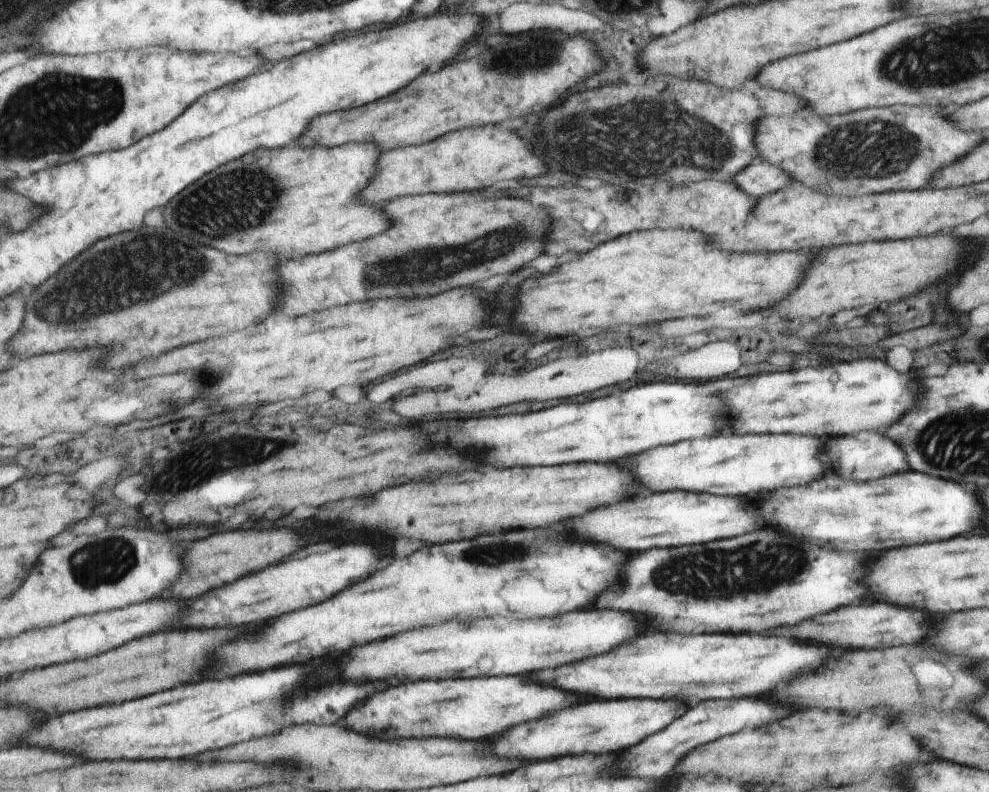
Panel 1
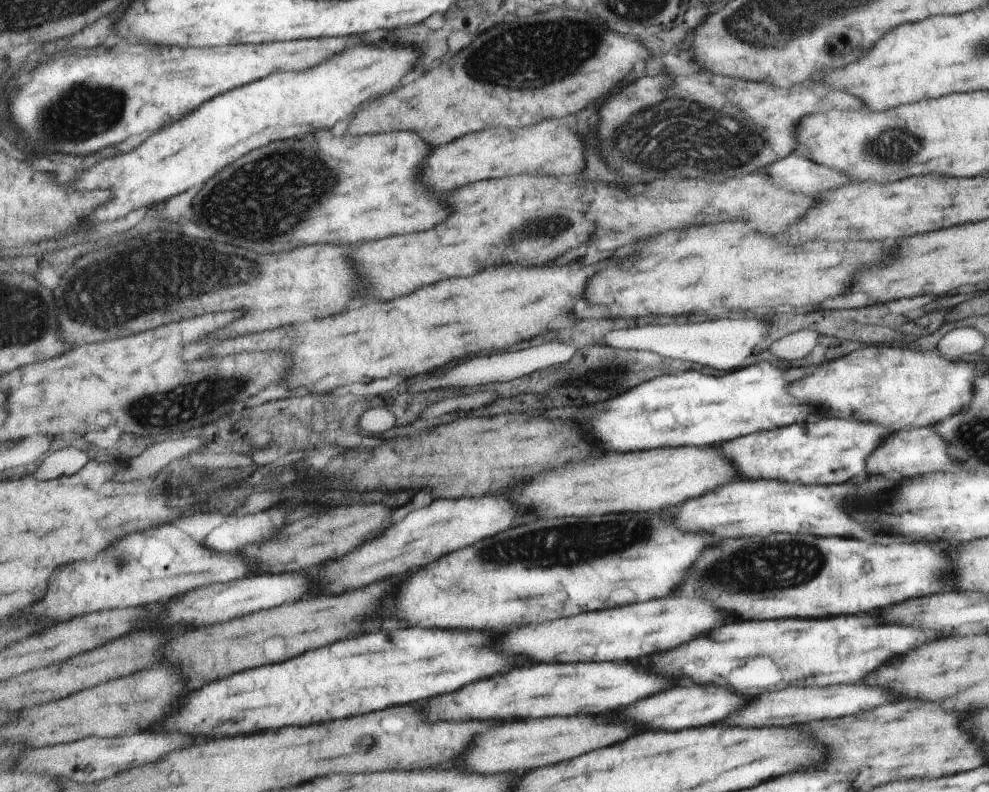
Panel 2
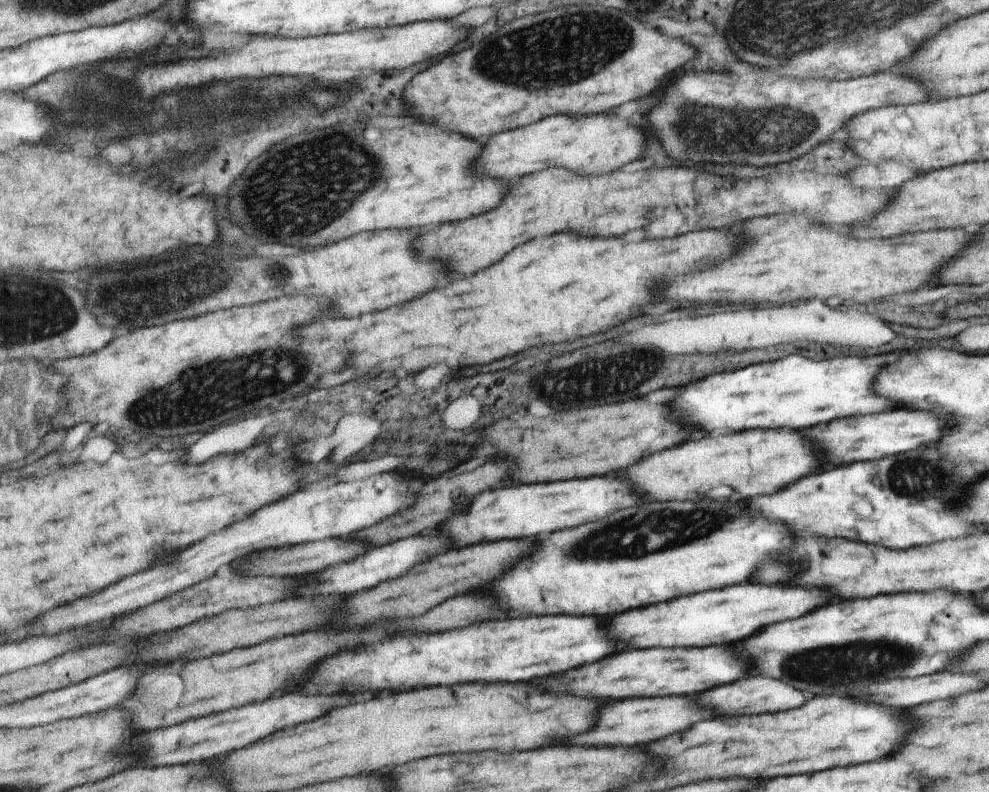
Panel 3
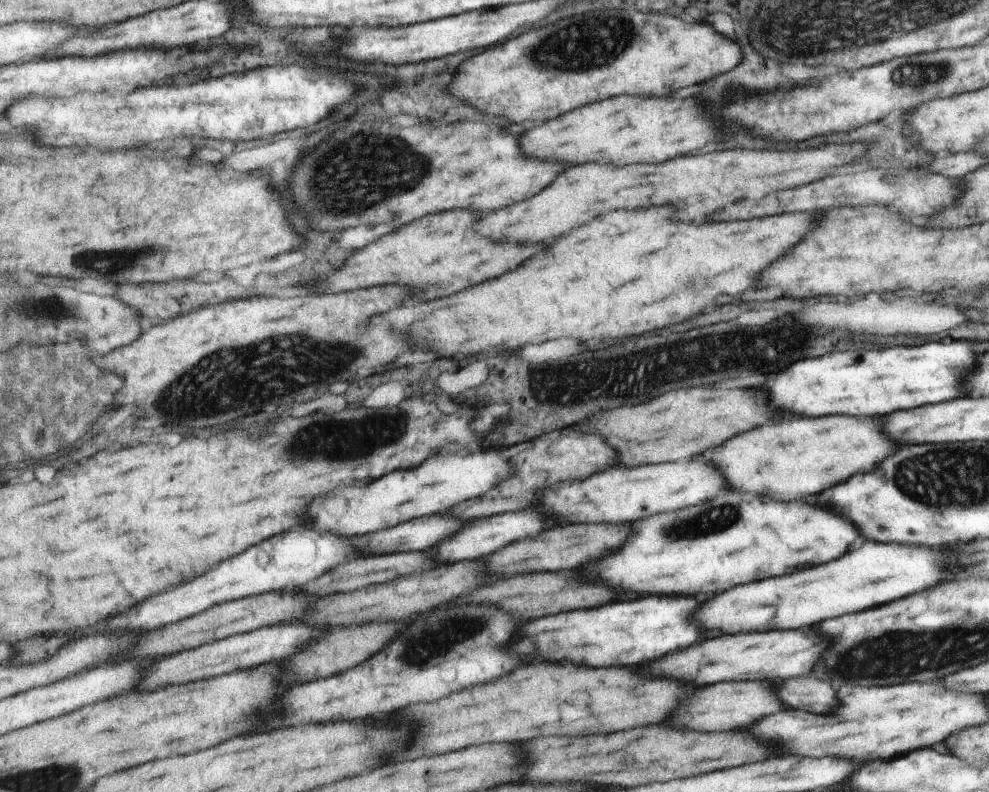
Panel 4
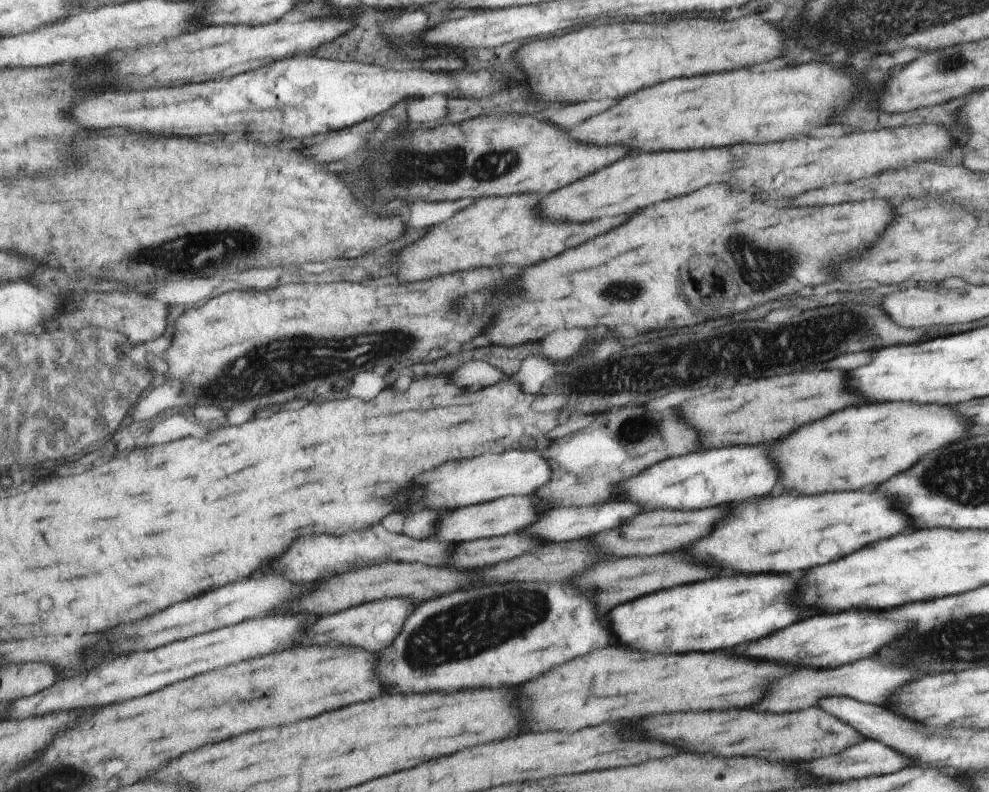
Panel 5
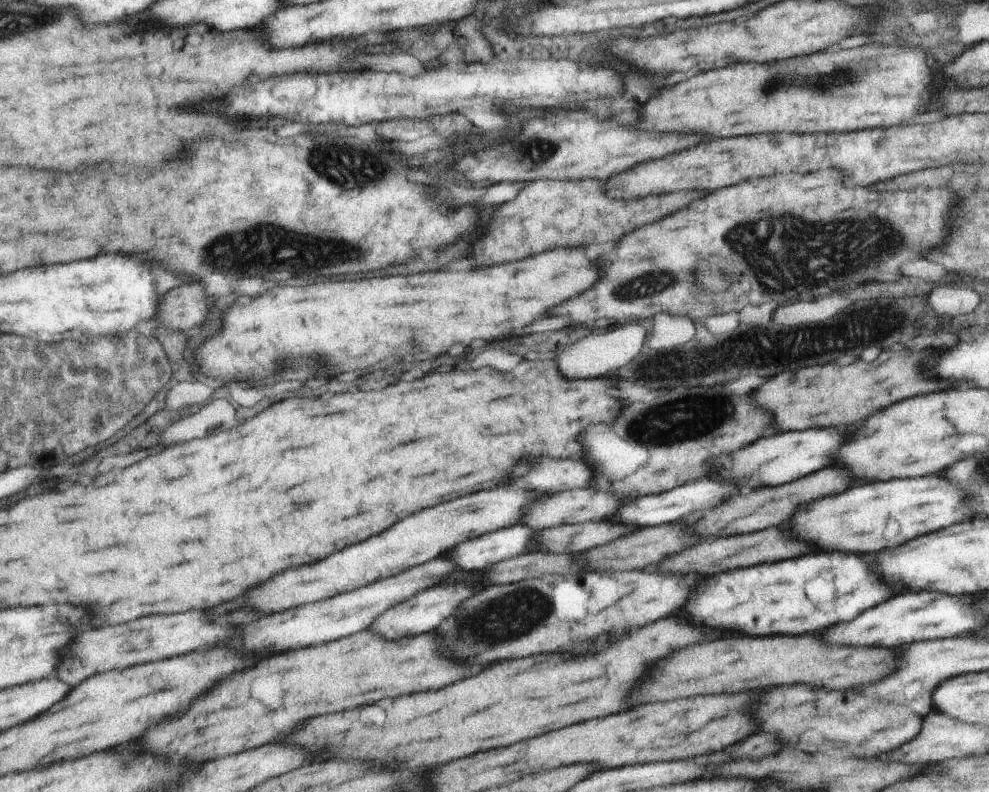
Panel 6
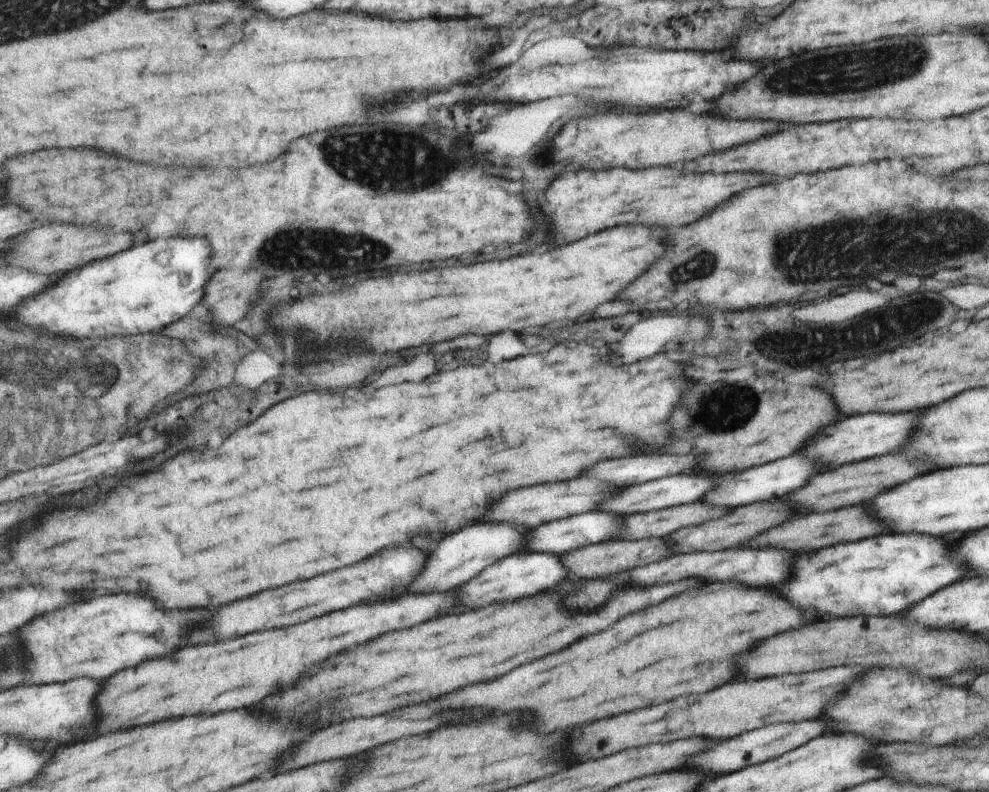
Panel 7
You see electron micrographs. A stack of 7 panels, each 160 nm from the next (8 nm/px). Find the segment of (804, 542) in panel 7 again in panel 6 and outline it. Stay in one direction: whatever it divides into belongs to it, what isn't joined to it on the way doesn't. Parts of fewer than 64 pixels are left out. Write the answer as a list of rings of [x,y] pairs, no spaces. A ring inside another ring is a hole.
[[[767,528],[763,532],[753,532],[753,534],[741,534],[741,536],[731,536],[731,538],[711,538],[703,540],[699,544],[693,544],[677,554],[671,554],[663,558],[659,564],[655,564],[655,572],[675,572],[679,576],[683,574],[717,574],[725,570],[735,570],[735,568],[745,568],[745,566],[755,566],[761,562],[777,562],[783,558],[793,558],[795,554],[805,554],[813,552],[813,548],[807,548],[805,544],[797,540],[787,540],[781,532],[781,528]]]

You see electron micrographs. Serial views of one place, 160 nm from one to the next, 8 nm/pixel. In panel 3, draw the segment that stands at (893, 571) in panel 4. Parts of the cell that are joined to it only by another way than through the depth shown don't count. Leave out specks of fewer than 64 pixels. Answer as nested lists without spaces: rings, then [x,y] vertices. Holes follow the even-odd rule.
[[[739,584],[731,588],[701,592],[695,596],[685,596],[679,600],[667,600],[651,608],[639,608],[631,612],[615,614],[615,624],[607,628],[607,634],[615,640],[623,640],[625,648],[699,648],[729,644],[757,632],[759,626],[775,624],[779,620],[789,620],[811,612],[815,606],[825,604],[825,592],[819,588],[777,588],[777,586],[757,586]]]

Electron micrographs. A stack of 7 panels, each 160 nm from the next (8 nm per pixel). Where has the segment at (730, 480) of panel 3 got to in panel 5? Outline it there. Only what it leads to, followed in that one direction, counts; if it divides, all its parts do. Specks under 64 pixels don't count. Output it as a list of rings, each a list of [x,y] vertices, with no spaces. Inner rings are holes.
[[[901,402],[851,406],[775,442],[777,482],[785,492],[793,490],[795,494],[873,488],[889,476],[909,468],[917,456],[943,448],[963,436],[963,418],[953,416],[947,406],[915,406]]]

